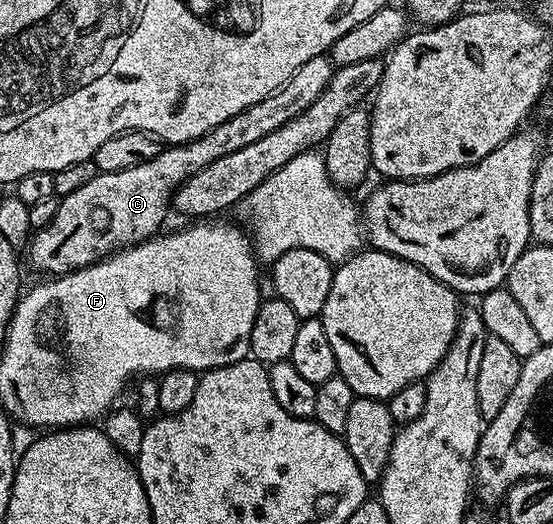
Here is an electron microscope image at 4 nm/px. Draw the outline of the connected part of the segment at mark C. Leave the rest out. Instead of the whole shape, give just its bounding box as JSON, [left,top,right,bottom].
[26,54,333,277]

